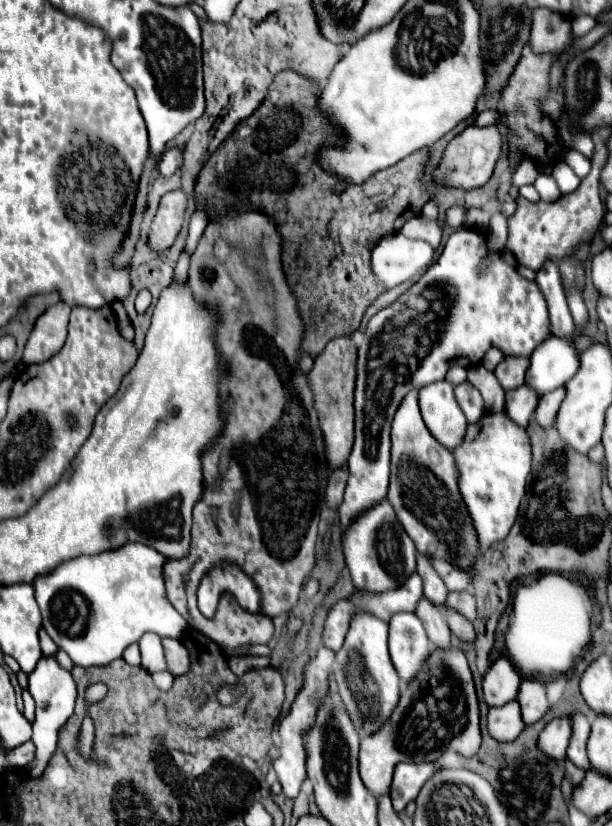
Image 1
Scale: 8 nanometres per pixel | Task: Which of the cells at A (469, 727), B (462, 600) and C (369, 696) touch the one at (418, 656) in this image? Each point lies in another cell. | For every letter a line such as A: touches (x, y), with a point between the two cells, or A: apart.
A: touches (420, 669)
B: apart
C: touches (389, 654)

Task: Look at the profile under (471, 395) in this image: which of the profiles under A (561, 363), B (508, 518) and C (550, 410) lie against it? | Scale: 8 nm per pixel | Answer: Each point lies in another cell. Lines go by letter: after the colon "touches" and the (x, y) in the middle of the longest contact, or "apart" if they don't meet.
A: apart
B: touches (477, 420)
C: apart

